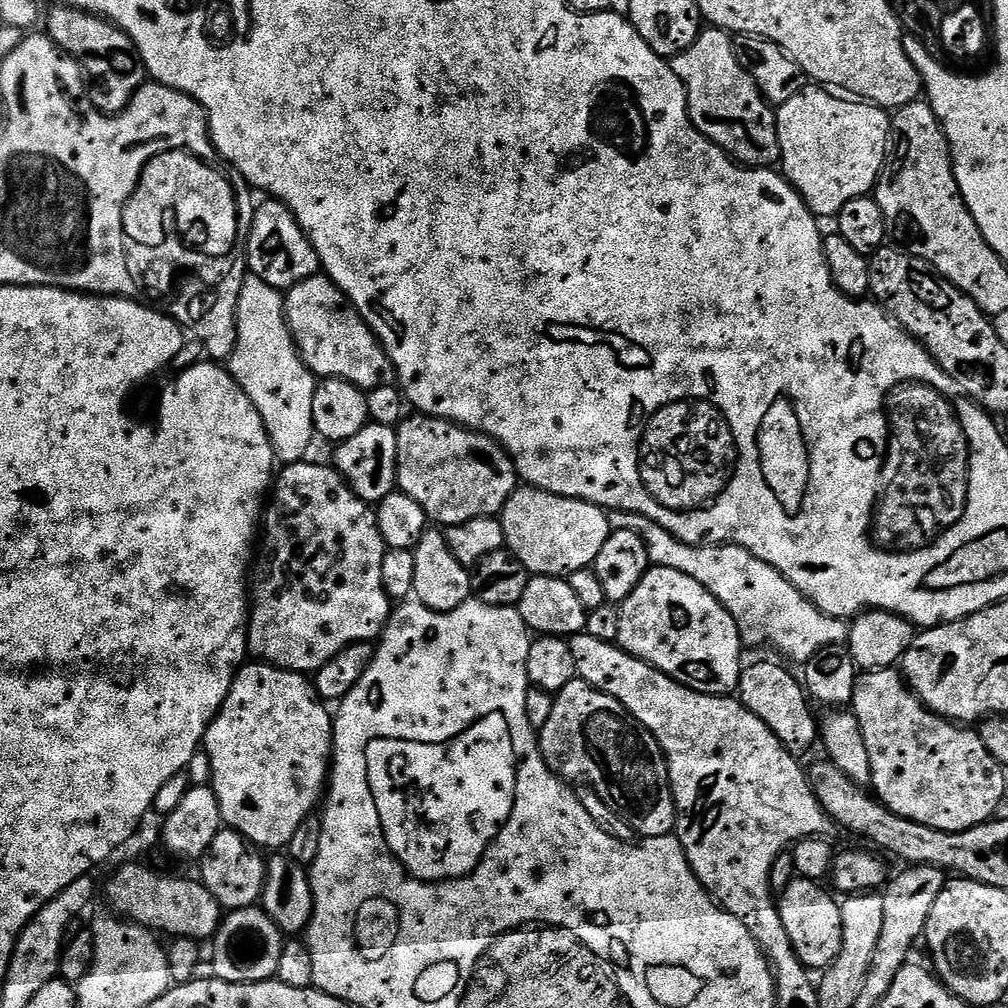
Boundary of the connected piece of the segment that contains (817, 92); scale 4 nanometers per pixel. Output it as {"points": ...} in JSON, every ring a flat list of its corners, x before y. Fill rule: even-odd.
{"points":[[805,86,798,94,794,94,794,98,779,105,775,114,783,175,804,196,817,217,839,217,846,202,869,195,875,189,882,176,880,171,884,168,884,159,888,156,888,136,893,135,892,121,885,109,859,98,833,94,824,86]]}

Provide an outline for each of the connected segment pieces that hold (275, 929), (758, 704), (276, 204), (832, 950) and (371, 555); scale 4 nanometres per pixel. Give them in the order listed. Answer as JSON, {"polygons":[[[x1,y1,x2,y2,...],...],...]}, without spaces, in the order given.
{"polygons":[[[253,906,229,911,221,919,220,928,211,941,215,979,231,984,257,984,273,979,278,970,278,958,282,958,284,942,285,937,280,927,265,914,263,907]],[[760,660,749,668,747,665,740,674,738,699,755,716,762,718,762,722,766,722,768,729,784,743,789,752,808,752,812,743,817,743,818,716,812,713,810,697,803,683,797,677,795,680,782,665,772,660]],[[264,198,261,204,255,205,252,213,252,226,246,232,246,268,251,275,262,278,262,282,281,290,293,288,298,282,315,276,321,271,320,259,312,241,306,238,302,226,298,226,294,214,281,200]],[[797,878,778,896,782,926,786,926,786,934,790,934,790,942,798,958,809,970,825,970,835,962,843,948,841,905,835,900,837,897,824,886,815,880]],[[301,462,281,467,275,477,270,499,267,501,266,511,262,516,264,545,261,548,259,545,258,555,254,560,254,571,250,576,250,615,248,617,249,653,257,661,301,674,314,674,322,666,326,666,326,662,330,662,330,658,334,658,334,654,346,650,346,646,375,641,387,626,388,617,394,611,393,601,390,599,388,591,384,589,382,582,382,558,386,545,378,528,373,505,367,504,365,500,353,494,352,488,344,481,343,476,336,471,335,467,328,465,327,468,324,464,308,463]]]}

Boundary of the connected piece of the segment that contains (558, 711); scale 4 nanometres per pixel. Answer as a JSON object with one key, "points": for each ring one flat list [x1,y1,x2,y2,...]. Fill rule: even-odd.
{"points":[[574,679,555,693,554,710,550,710,550,719,546,726,538,730,540,752,548,767,565,781,586,782,594,791,630,824,636,834,650,836,673,835,676,827,676,799,672,796,672,783,668,777,668,758,660,748,654,734,643,728,614,698,605,692,599,692,582,679]]}

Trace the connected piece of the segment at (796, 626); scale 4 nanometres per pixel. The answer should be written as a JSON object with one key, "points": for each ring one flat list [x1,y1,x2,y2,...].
{"points":[[616,512,614,524,616,528,629,528,643,536,648,547,649,561,653,565,673,568,682,574,690,574,690,578,694,578,702,586,706,586,706,590,710,590,720,599,724,609,736,619,737,624,745,629,757,628,778,651,789,656,792,660,806,662,814,654,818,654,818,650,822,650,826,646,844,644,849,639,850,624,847,619,831,616,817,608,777,568,770,566,765,560,759,560,739,544,721,544,719,546,683,544,664,528,657,528,650,518,640,516,636,512]]}

